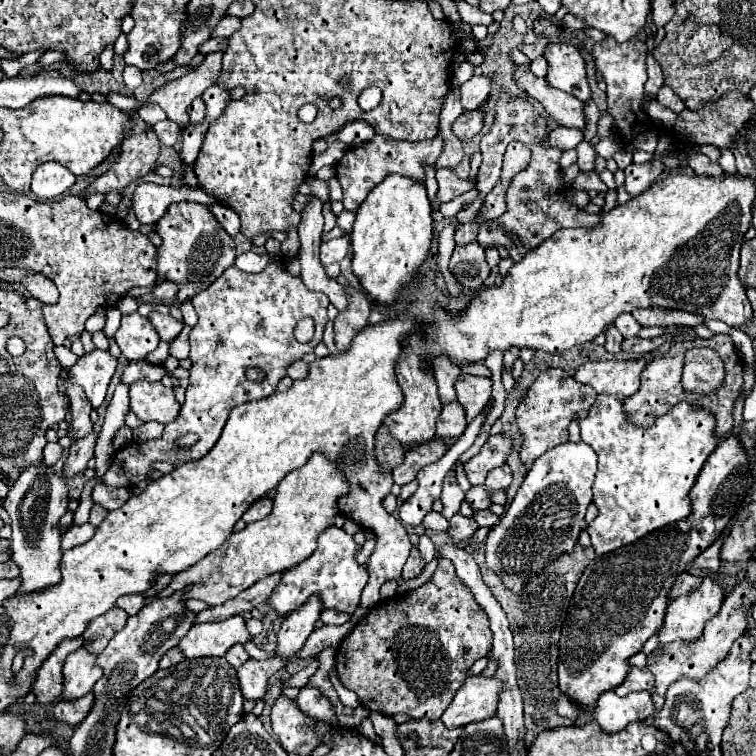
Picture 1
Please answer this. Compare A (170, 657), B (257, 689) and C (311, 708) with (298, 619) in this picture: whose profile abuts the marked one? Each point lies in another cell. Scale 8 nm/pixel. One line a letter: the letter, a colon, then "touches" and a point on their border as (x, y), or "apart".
A: apart
B: touches (282, 657)
C: apart

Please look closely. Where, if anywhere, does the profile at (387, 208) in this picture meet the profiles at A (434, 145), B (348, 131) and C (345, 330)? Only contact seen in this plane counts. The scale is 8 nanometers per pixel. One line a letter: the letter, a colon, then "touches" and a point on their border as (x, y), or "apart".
A: touches (384, 179)
B: apart
C: touches (368, 296)

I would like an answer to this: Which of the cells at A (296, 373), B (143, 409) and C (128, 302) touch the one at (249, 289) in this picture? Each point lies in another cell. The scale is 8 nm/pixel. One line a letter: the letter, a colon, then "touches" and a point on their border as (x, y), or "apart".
A: touches (290, 364)
B: touches (177, 416)
C: apart

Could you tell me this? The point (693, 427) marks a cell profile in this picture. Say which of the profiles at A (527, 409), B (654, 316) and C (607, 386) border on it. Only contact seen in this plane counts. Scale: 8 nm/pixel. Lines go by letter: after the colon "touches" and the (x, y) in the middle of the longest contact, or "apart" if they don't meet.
A: touches (593, 402)
B: apart
C: touches (610, 393)

